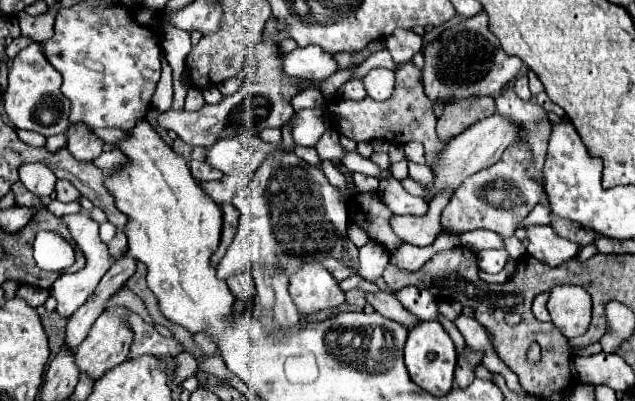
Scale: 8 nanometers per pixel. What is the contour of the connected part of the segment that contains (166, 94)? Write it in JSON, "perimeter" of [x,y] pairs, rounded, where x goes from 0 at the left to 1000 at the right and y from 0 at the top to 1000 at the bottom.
{"perimeter":[[[254,127],[254,147],[257,147],[257,172],[254,172],[254,202],[238,242],[238,262],[250,277],[263,277],[269,267],[269,247],[272,247],[272,187],[269,187],[269,167],[260,147],[260,127]]]}

